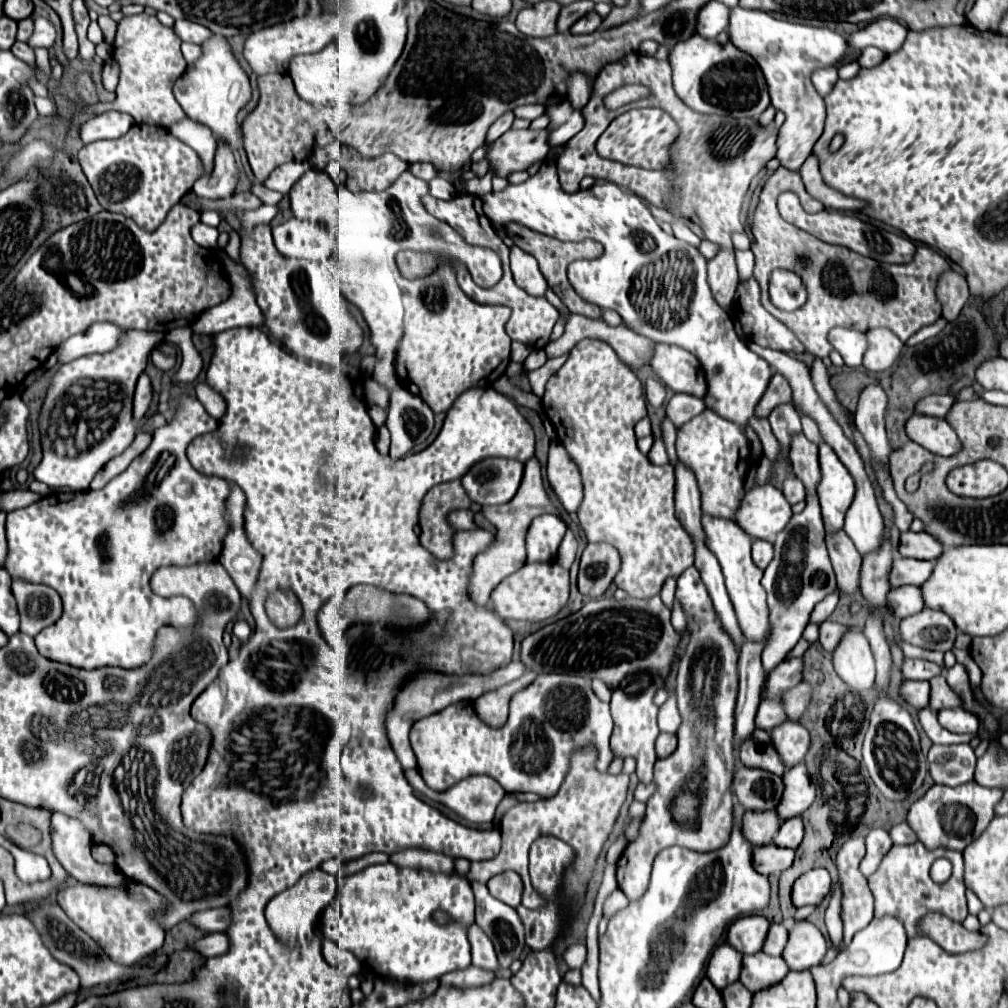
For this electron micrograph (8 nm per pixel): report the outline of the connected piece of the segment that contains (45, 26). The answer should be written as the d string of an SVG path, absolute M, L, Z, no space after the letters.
M36 18L34 20L34 34L28 40L28 44L32 48L38 48L38 46L52 48L54 40L56 40L56 28L54 28L54 24L48 18Z

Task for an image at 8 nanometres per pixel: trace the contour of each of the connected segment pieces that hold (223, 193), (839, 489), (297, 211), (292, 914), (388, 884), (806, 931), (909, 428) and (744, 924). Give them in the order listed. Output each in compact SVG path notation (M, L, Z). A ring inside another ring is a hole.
M218 144L216 152L216 168L210 176L198 178L194 184L194 192L208 200L222 200L230 198L240 182L240 172L236 168L234 156L226 144Z
M820 444L820 468L822 480L818 484L818 496L822 518L826 532L836 534L844 528L844 516L854 500L856 486L854 478L828 444Z
M310 170L290 190L294 218L334 228L336 224L336 184L322 170Z
M314 870L314 872L308 872L306 876L302 876L302 880L298 880L298 884L294 884L286 892L280 892L278 896L274 896L268 902L266 920L272 928L272 932L276 934L276 938L286 948L294 948L290 944L296 940L296 936L300 932L308 930L310 936L312 936L312 924L318 924L324 908L330 906L334 898L336 898L336 876L332 876L324 870Z
M394 864L370 866L340 882L338 910L326 910L326 938L332 938L340 948L350 950L362 964L376 970L380 976L390 976L406 984L424 984L440 978L446 972L470 966L468 928L474 922L474 894L470 882L458 872L442 874L416 868L400 868ZM442 910L450 916L448 924L438 924L434 912Z
M802 920L790 928L790 940L782 958L790 964L790 970L808 970L822 962L826 950L828 946L822 932L808 920Z
M914 414L906 422L906 432L912 442L924 446L938 456L954 456L958 450L962 450L960 438L944 418Z
M742 916L728 928L728 944L740 954L758 954L764 948L770 922L764 916Z

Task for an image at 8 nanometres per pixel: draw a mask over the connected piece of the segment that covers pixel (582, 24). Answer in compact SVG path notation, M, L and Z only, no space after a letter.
M592 10L584 18L580 18L578 22L574 22L574 26L570 28L570 32L572 34L592 34L594 30L600 28L600 22L602 22L602 18Z

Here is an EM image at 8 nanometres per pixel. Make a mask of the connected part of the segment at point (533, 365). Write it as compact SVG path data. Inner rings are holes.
M532 350L530 356L528 356L526 362L524 362L524 368L526 368L526 370L538 370L540 366L544 366L544 362L546 362L544 350Z

